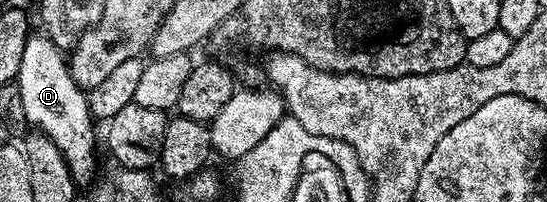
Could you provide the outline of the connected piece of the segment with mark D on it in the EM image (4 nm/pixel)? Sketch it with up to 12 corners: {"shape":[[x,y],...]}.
{"shape":[[31,35],[16,82],[27,125],[95,179],[96,121],[63,49]]}

